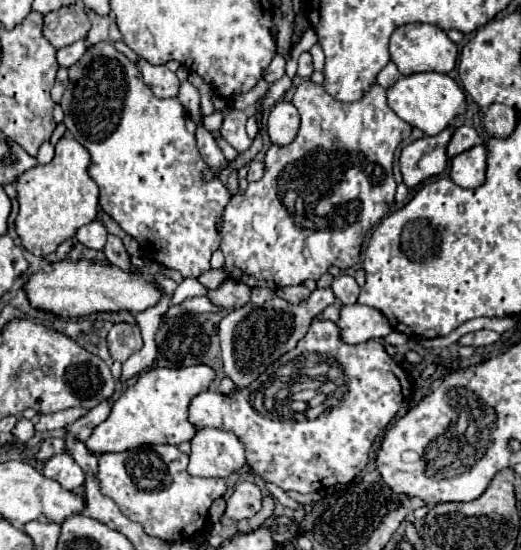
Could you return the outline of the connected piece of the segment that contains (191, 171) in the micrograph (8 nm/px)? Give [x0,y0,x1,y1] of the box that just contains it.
[61,42,231,278]

